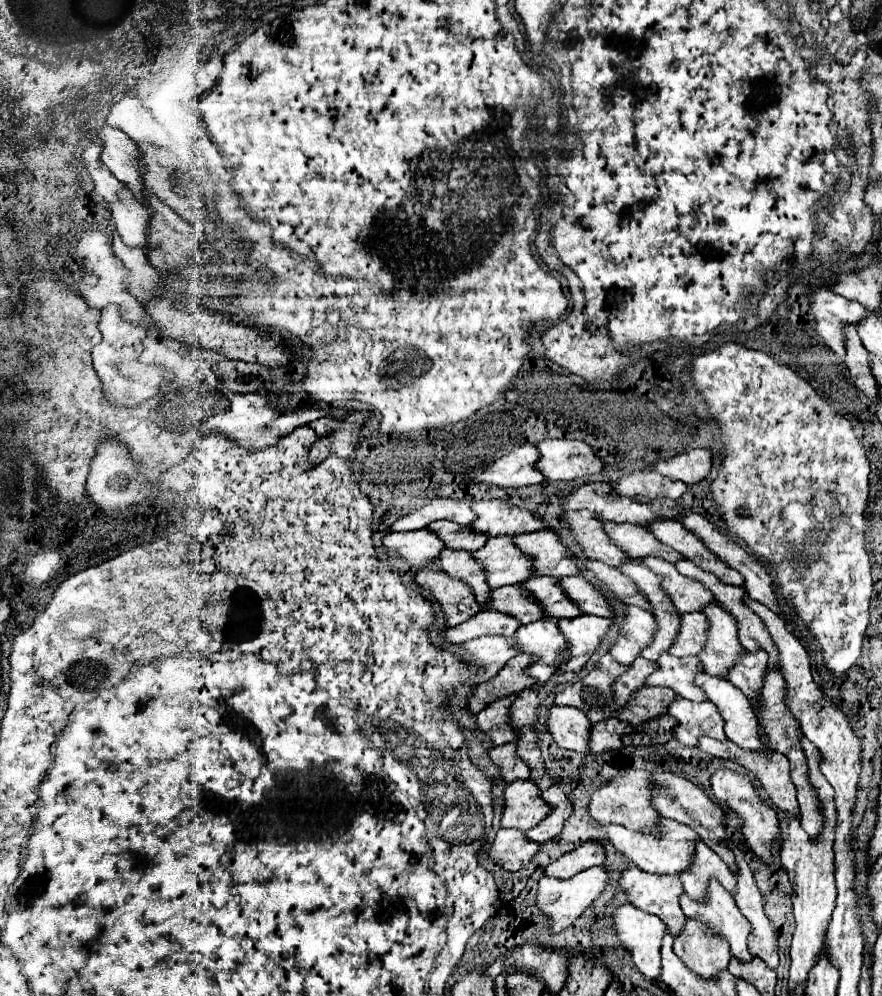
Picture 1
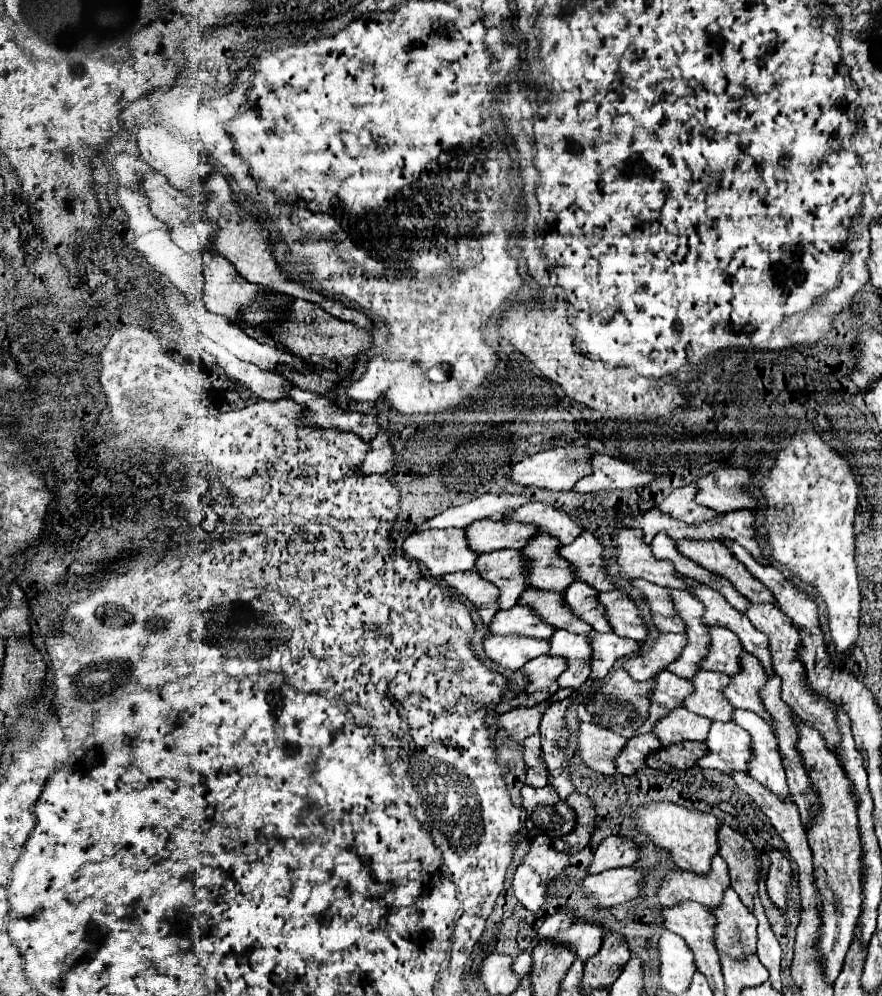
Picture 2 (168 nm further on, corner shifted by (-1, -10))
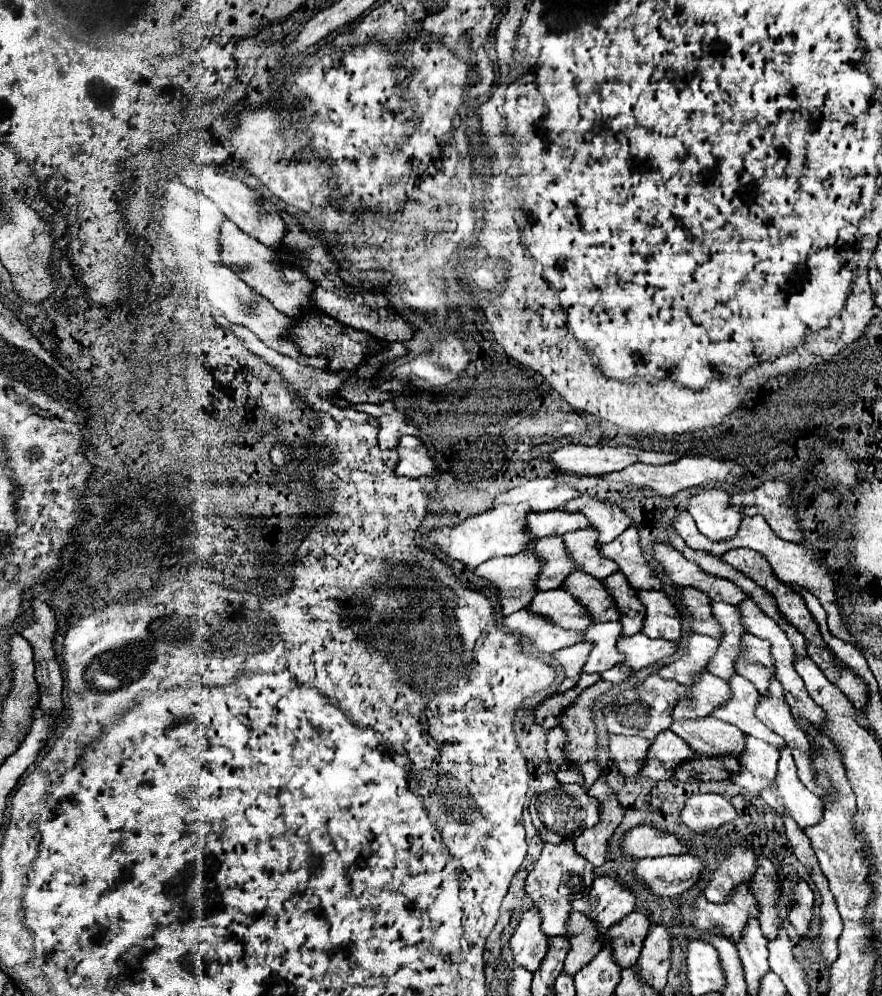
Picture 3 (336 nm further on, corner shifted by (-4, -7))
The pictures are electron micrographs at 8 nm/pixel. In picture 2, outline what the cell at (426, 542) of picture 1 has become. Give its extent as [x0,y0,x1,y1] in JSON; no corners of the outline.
[402,528,480,578]

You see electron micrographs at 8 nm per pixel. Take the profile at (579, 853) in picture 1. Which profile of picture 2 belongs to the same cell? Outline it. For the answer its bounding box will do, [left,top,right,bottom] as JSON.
[588,836,640,874]

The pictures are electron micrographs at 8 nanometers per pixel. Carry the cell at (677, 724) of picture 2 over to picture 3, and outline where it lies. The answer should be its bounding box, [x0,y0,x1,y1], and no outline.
[671,717,741,755]

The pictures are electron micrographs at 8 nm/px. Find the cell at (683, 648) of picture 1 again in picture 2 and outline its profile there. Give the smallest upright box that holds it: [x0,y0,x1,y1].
[702,628,742,674]

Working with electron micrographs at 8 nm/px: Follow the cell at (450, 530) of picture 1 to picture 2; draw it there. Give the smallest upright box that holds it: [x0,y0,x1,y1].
[466,522,540,554]

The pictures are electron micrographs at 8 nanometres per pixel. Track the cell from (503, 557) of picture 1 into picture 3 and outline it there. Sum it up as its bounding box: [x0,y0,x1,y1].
[563,529,617,579]

